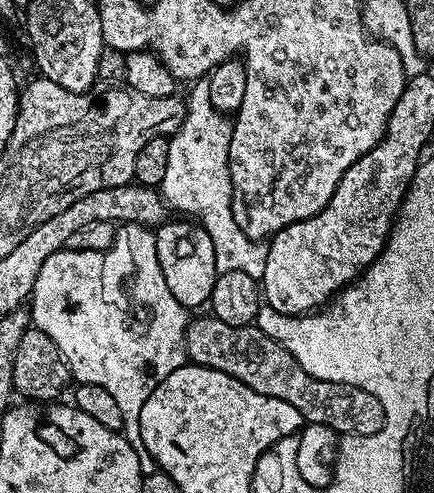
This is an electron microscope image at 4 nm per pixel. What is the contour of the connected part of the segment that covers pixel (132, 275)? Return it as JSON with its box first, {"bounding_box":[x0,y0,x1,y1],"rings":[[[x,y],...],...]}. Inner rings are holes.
{"bounding_box":[31,223,191,476],"rings":[[[123,223],[116,228],[114,243],[107,251],[59,250],[51,253],[51,257],[43,261],[39,277],[35,277],[31,296],[32,326],[55,341],[59,353],[69,362],[70,376],[77,383],[100,385],[115,397],[119,410],[123,412],[123,434],[139,457],[142,476],[158,470],[158,466],[151,453],[147,453],[147,445],[143,445],[139,413],[143,413],[143,401],[155,393],[155,385],[159,385],[163,377],[175,373],[175,369],[185,366],[185,331],[191,322],[190,312],[175,301],[171,289],[167,289],[167,281],[163,281],[156,240],[154,228]]]}

